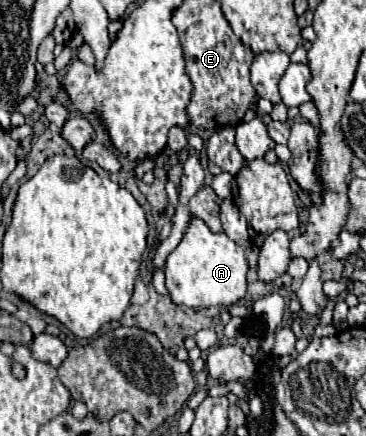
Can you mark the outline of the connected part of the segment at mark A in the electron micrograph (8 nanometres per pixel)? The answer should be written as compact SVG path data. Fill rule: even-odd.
M192 219L180 245L166 259L166 289L176 305L190 309L230 307L246 295L248 261L242 247L226 235L214 235L204 221Z

